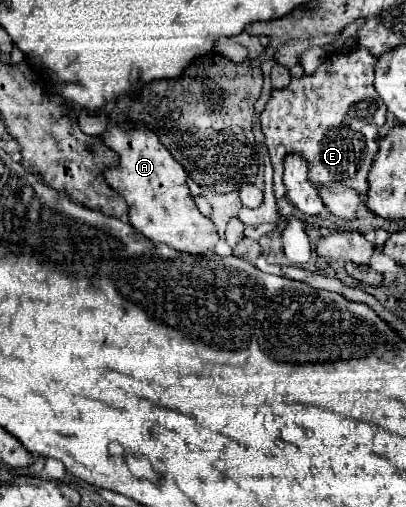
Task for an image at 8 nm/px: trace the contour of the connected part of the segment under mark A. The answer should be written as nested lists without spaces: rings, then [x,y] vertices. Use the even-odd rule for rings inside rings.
[[[110,124],[104,144],[120,156],[118,166],[104,170],[106,182],[128,202],[130,224],[140,234],[154,244],[168,244],[170,248],[186,254],[204,254],[214,250],[220,240],[216,226],[194,206],[192,194],[186,186],[186,170],[174,162],[172,154],[158,142],[156,134],[144,126],[138,126],[138,130],[124,130],[118,124]]]

